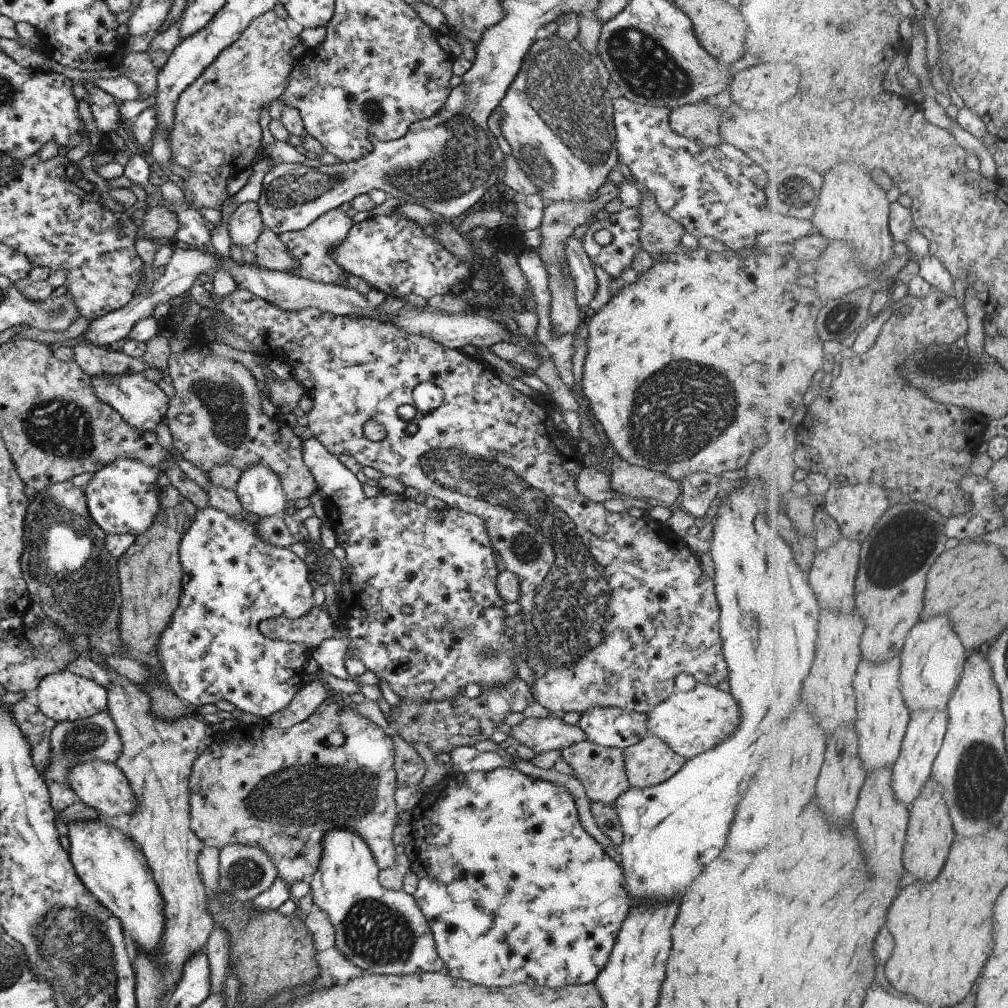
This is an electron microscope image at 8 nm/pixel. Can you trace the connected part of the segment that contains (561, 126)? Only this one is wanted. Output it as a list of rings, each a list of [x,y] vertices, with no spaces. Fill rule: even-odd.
[[[541,34],[528,48],[513,82],[495,108],[503,112],[500,131],[510,146],[510,155],[537,189],[543,206],[557,200],[595,199],[610,172],[618,168],[612,101],[605,89],[608,81],[602,60],[581,48],[576,38],[568,41],[560,39],[557,34],[547,38]]]

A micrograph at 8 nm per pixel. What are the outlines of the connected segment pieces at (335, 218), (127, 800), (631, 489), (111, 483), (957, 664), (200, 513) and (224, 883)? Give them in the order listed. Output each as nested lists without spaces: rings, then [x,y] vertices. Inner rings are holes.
[[[335,207],[318,216],[311,224],[305,225],[301,230],[281,233],[278,236],[279,240],[298,262],[298,266],[293,271],[287,272],[315,282],[344,284],[346,274],[338,264],[335,264],[335,261],[330,257],[330,252],[333,247],[344,240],[352,224],[351,212],[343,212]]]
[[[100,760],[87,761],[70,768],[67,775],[68,786],[85,806],[91,807],[98,818],[108,821],[117,814],[130,814],[134,811],[136,800],[129,781],[113,763]]]
[[[622,458],[610,462],[607,471],[614,492],[633,499],[647,498],[651,503],[669,507],[680,493],[677,480],[659,471],[629,464]]]
[[[117,459],[106,464],[93,473],[93,478],[82,488],[90,517],[105,534],[129,533],[136,537],[145,532],[158,511],[159,487],[155,484],[155,478],[159,474],[161,474],[161,470],[157,467],[149,467],[141,461],[133,459]]]
[[[949,614],[921,618],[910,630],[903,650],[900,680],[903,682],[904,699],[910,712],[937,709],[944,711],[960,686],[964,668],[968,662],[969,650],[954,629]]]
[[[207,504],[203,508],[196,509],[195,518],[189,525],[189,528],[183,533],[179,541],[178,559],[182,568],[182,578],[178,605],[170,616],[168,625],[161,631],[156,644],[156,657],[158,658],[158,667],[161,668],[162,676],[166,680],[169,689],[176,697],[183,702],[192,704],[193,706],[203,706],[203,704],[215,704],[219,700],[225,700],[235,706],[241,712],[249,712],[255,716],[269,716],[279,709],[282,709],[292,698],[296,692],[303,686],[303,662],[310,657],[311,651],[305,645],[290,644],[275,639],[264,637],[258,629],[258,624],[265,619],[285,617],[287,619],[296,619],[305,616],[314,605],[311,593],[313,588],[307,580],[307,567],[303,560],[299,559],[289,548],[272,545],[265,542],[256,531],[256,523],[260,519],[259,516],[250,512],[243,512],[243,517],[237,515],[228,515],[223,511],[214,509]]]
[[[234,844],[218,849],[218,885],[238,901],[251,902],[275,877],[276,868],[261,847]]]

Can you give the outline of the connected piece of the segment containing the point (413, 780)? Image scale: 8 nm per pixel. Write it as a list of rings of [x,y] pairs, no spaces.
[[[391,732],[390,739],[394,744],[393,770],[397,787],[417,785],[426,770],[423,759],[397,733]]]

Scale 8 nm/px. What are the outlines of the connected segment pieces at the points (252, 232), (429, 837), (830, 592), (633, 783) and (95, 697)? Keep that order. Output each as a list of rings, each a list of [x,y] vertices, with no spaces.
[[[246,201],[238,204],[228,218],[227,228],[231,243],[240,247],[253,247],[264,229],[257,203]]]
[[[497,767],[489,772],[452,772],[435,783],[429,792],[421,795],[410,816],[411,836],[417,844],[417,862],[411,868],[417,877],[417,886],[412,897],[429,925],[437,956],[444,964],[443,970],[451,978],[463,979],[487,988],[521,983],[552,989],[592,983],[596,979],[607,962],[615,935],[632,902],[624,885],[621,868],[581,826],[577,819],[574,798],[565,787],[524,775],[511,767]]]
[[[842,535],[829,548],[818,552],[817,560],[814,560],[811,570],[809,570],[809,576],[810,583],[813,584],[813,590],[817,592],[823,608],[827,606],[831,610],[845,613],[856,610],[856,580],[860,572],[861,549],[861,542]]]
[[[645,734],[635,744],[622,749],[629,787],[655,786],[675,774],[686,761],[655,735]]]
[[[67,670],[44,676],[35,689],[36,707],[56,723],[86,719],[107,710],[106,690],[92,680],[77,676]]]

